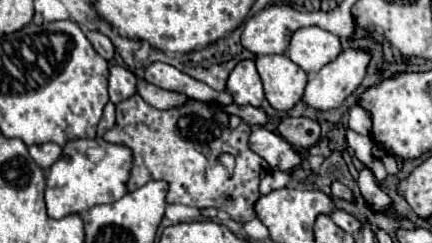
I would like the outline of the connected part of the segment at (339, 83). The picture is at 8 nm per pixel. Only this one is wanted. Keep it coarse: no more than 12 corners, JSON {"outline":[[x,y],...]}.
{"outline":[[345,49],[309,77],[303,101],[339,107],[363,81],[371,51]]}

